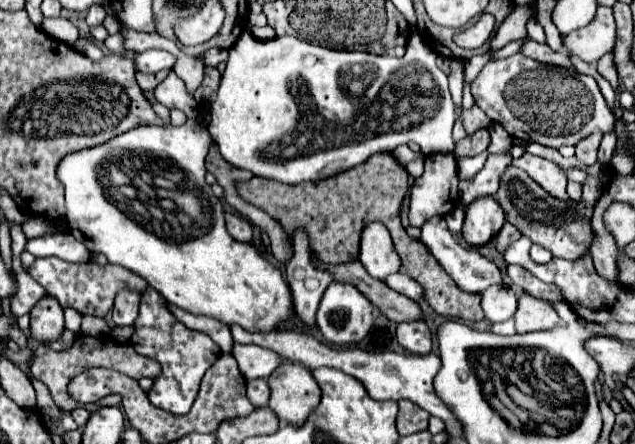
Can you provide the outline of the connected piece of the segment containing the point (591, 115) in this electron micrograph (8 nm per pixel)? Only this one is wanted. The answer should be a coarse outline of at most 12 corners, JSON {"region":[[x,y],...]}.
{"region":[[522,53],[486,63],[478,107],[554,149],[616,117],[592,75]]}

